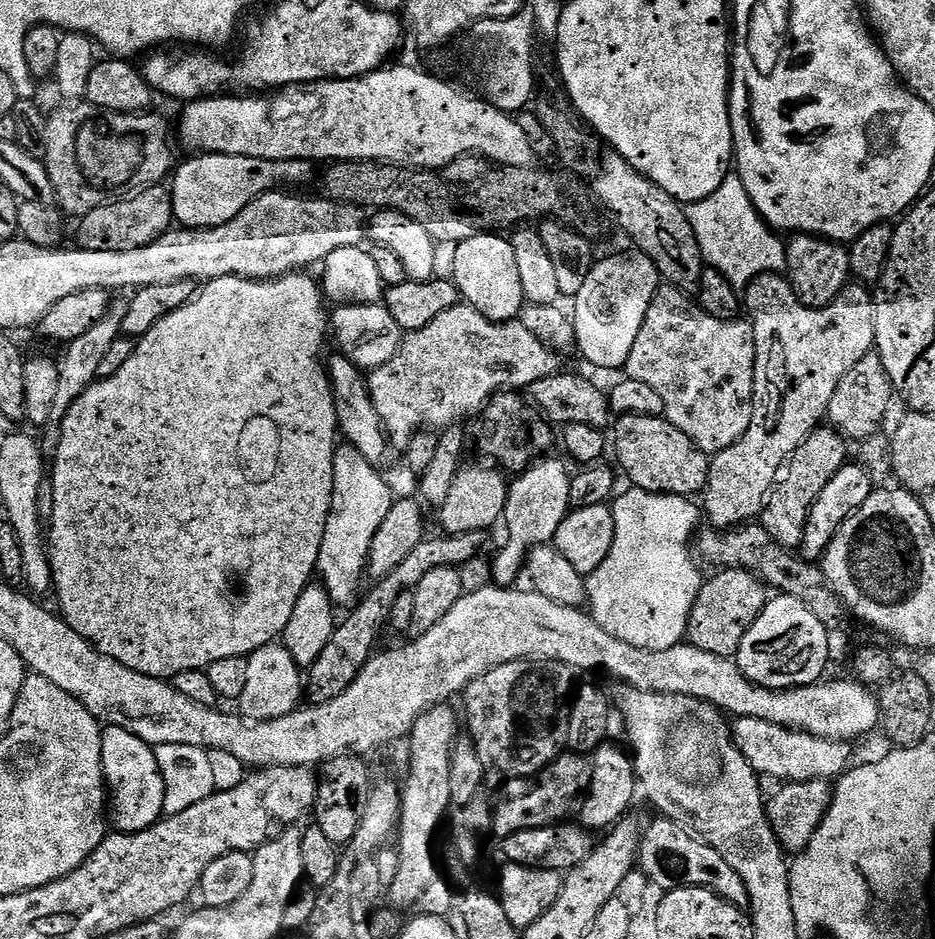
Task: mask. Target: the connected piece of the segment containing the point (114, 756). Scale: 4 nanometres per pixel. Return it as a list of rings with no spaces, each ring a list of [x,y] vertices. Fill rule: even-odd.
[[[105,727],[102,738],[102,770],[106,789],[106,816],[116,832],[141,832],[164,816],[166,790],[158,770],[156,749],[130,730]]]

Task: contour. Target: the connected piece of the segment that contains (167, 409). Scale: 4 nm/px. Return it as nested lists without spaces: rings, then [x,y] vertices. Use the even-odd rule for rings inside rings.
[[[303,271],[291,272],[288,276],[279,276],[276,280],[243,280],[240,276],[227,276],[218,280],[207,281],[192,297],[192,301],[178,310],[174,310],[154,326],[144,336],[139,337],[136,349],[128,356],[128,361],[117,370],[113,376],[105,375],[76,399],[70,410],[59,421],[61,440],[56,444],[56,461],[50,464],[50,491],[52,494],[52,536],[47,537],[46,551],[48,560],[52,563],[52,588],[56,592],[56,600],[60,603],[59,615],[79,634],[83,640],[88,640],[103,656],[117,660],[122,666],[134,670],[138,674],[153,676],[163,680],[177,676],[186,670],[206,670],[216,661],[223,658],[247,657],[251,653],[273,643],[283,635],[286,623],[294,612],[298,598],[309,587],[311,576],[317,571],[317,560],[320,557],[322,538],[325,536],[326,522],[333,502],[333,458],[338,447],[338,425],[336,423],[336,403],[332,397],[332,383],[328,381],[326,364],[322,357],[324,352],[324,335],[330,332],[330,312],[326,307],[326,299],[321,291],[321,285],[311,280]]]

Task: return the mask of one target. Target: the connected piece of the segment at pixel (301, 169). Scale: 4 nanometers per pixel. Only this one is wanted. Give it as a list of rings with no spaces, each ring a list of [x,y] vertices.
[[[196,154],[188,160],[184,165],[175,169],[174,175],[170,180],[170,191],[172,196],[173,217],[175,223],[184,230],[199,230],[202,228],[217,228],[222,226],[226,222],[230,222],[238,214],[242,214],[242,210],[246,210],[246,206],[250,206],[250,202],[254,202],[260,196],[263,196],[265,192],[275,189],[277,186],[284,186],[280,184],[290,184],[293,180],[308,180],[312,176],[311,168],[314,168],[313,161],[311,160],[296,160],[296,161],[264,161],[254,157],[234,157],[234,156],[220,156],[209,154]]]

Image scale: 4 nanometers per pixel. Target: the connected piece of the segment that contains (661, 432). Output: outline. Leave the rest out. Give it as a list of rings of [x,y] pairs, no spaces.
[[[620,416],[615,421],[616,428],[616,460],[620,463],[619,471],[631,487],[642,489],[645,494],[655,494],[660,498],[686,496],[696,498],[701,495],[708,481],[709,453],[703,452],[682,430],[678,430],[670,421],[659,416]]]

